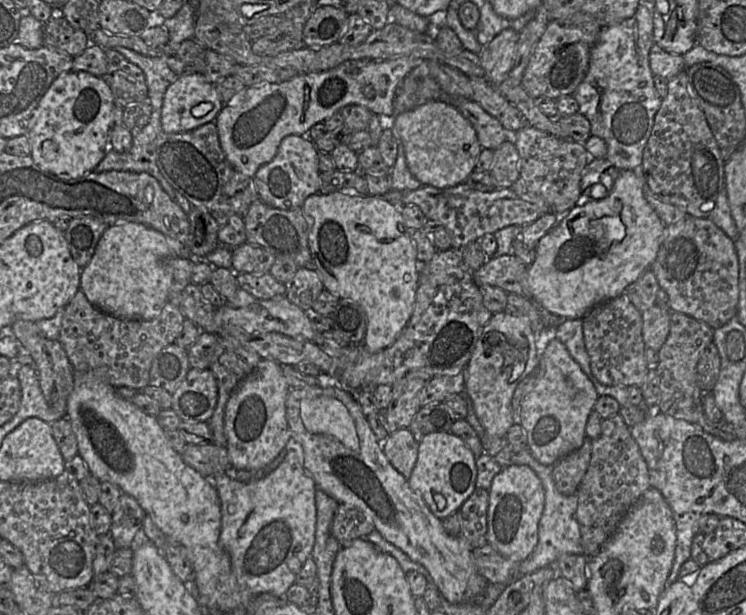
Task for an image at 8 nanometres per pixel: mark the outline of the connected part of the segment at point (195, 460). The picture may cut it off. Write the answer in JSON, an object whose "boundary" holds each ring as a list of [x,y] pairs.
{"boundary":[[[187,443],[181,453],[182,459],[203,477],[216,473],[231,473],[231,466],[226,446],[209,443],[194,445]]]}

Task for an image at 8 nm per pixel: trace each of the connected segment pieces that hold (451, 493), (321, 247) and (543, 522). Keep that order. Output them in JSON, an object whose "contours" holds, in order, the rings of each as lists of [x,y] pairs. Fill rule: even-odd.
{"contours":[[[[432,432],[419,442],[418,456],[410,478],[410,488],[421,495],[430,511],[443,520],[460,510],[462,504],[476,489],[477,467],[473,452],[465,442],[452,432]],[[441,494],[446,500],[446,507],[439,510],[433,495]]],[[[342,189],[329,194],[310,195],[302,210],[308,224],[308,244],[324,288],[340,298],[350,298],[360,304],[367,316],[367,328],[362,346],[377,353],[393,344],[408,324],[416,301],[420,278],[420,263],[412,239],[412,231],[404,223],[401,211],[381,196],[359,194]]],[[[509,445],[500,450],[494,456],[494,460],[501,467],[513,464],[529,466],[539,477],[544,488],[544,509],[538,524],[538,542],[532,554],[519,564],[518,576],[530,574],[547,566],[555,566],[557,559],[563,554],[583,554],[582,538],[576,518],[577,493],[564,495],[557,490],[552,477],[553,465],[538,462],[528,448],[514,452]]]]}

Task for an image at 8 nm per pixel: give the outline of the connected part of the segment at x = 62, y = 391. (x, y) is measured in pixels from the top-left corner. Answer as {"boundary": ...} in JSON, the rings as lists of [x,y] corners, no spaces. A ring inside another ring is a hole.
{"boundary":[[[17,320],[10,326],[10,331],[33,358],[46,402],[50,408],[61,415],[61,418],[66,416],[67,400],[73,389],[75,370],[62,344],[58,340],[46,338],[37,322],[34,321]]]}

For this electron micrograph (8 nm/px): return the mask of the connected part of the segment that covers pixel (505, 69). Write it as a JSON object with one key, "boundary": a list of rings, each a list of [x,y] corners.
{"boundary":[[[507,28],[483,45],[480,54],[481,66],[489,83],[497,87],[508,77],[513,67],[519,33]]]}

